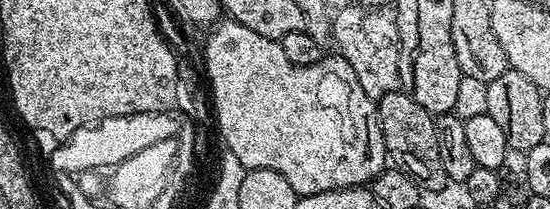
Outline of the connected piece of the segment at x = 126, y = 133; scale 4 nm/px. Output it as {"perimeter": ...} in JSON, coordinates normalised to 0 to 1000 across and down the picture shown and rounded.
{"perimeter":[[[305,531],[196,560],[180,569],[176,589],[156,589],[100,699],[105,708],[91,742],[93,823],[142,847],[149,837],[144,799],[162,799],[184,775],[196,785],[207,775],[207,761],[227,775],[236,756],[251,756],[262,732],[258,703],[265,708],[265,684],[280,684],[280,665],[304,665],[302,646],[309,651],[313,636],[320,636],[316,541]]]}

